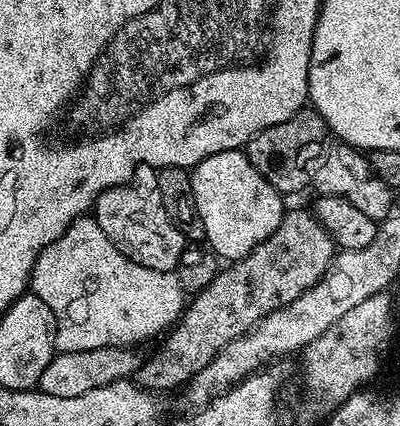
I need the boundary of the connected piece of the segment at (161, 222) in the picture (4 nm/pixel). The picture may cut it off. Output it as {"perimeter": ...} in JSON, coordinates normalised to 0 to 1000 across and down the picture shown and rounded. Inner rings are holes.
{"perimeter":[[[305,432],[255,448],[230,488],[233,512],[290,585],[340,620],[395,638],[435,636],[465,577],[465,559],[420,509],[395,444],[340,432]]]}

